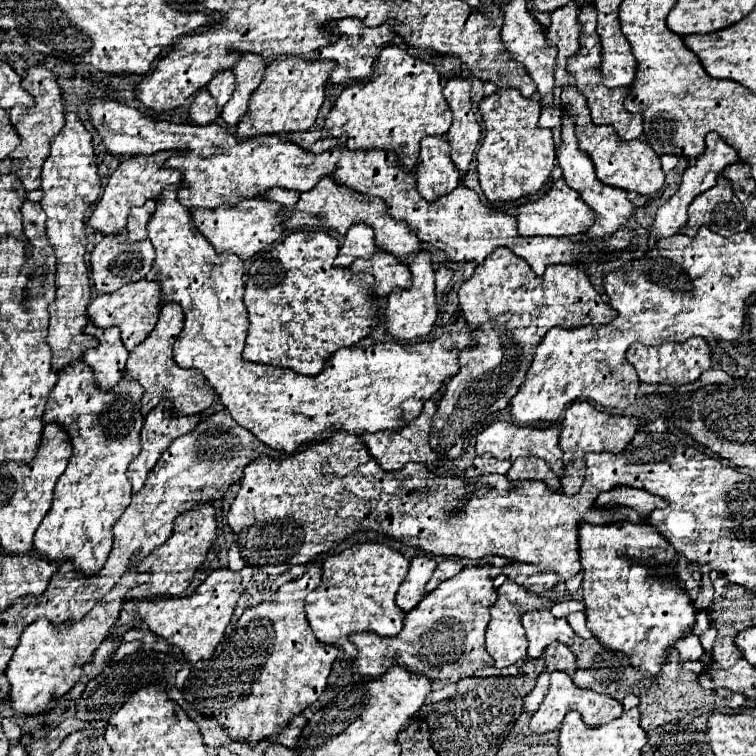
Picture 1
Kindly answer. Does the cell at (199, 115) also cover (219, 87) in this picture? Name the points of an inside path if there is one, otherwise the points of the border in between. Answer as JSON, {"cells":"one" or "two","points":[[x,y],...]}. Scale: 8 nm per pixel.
{"cells":"two","points":[[206,86],[208,88],[208,91],[210,92],[210,95],[212,95],[212,97],[216,99],[217,104],[221,108],[223,108]]}

